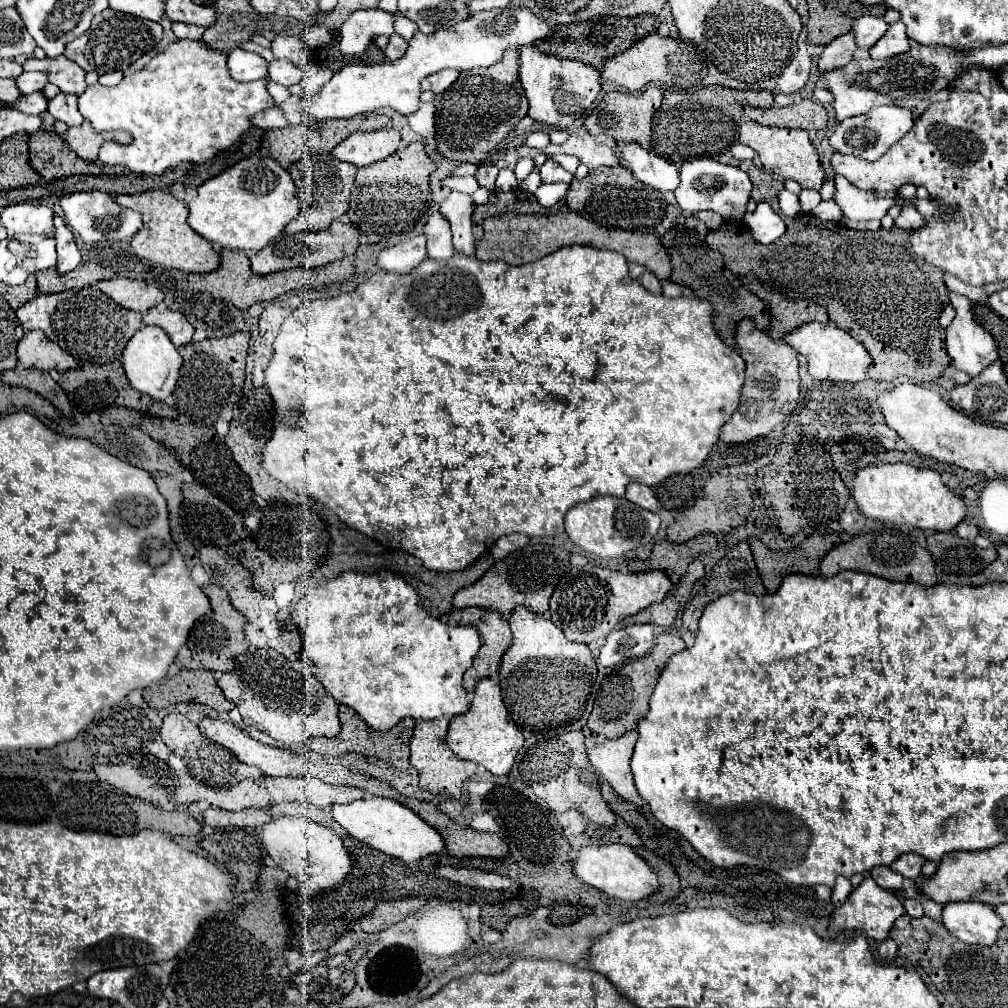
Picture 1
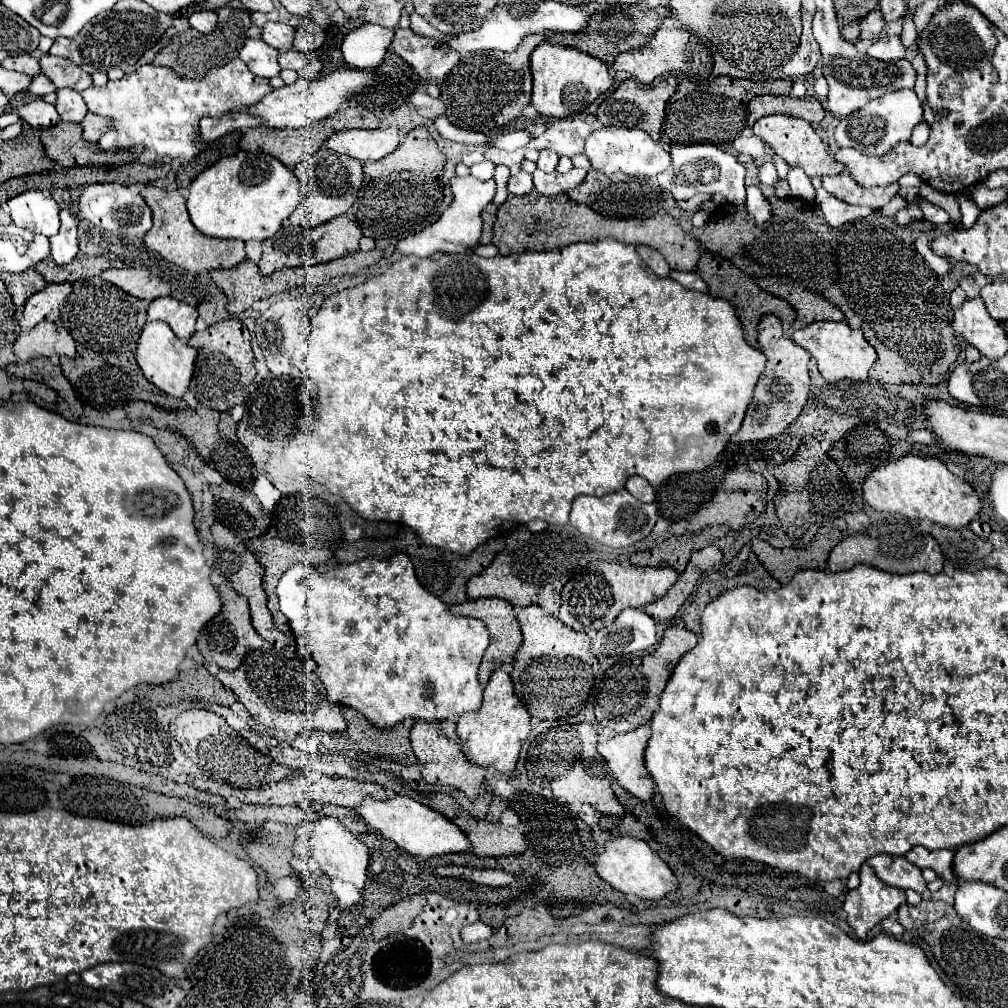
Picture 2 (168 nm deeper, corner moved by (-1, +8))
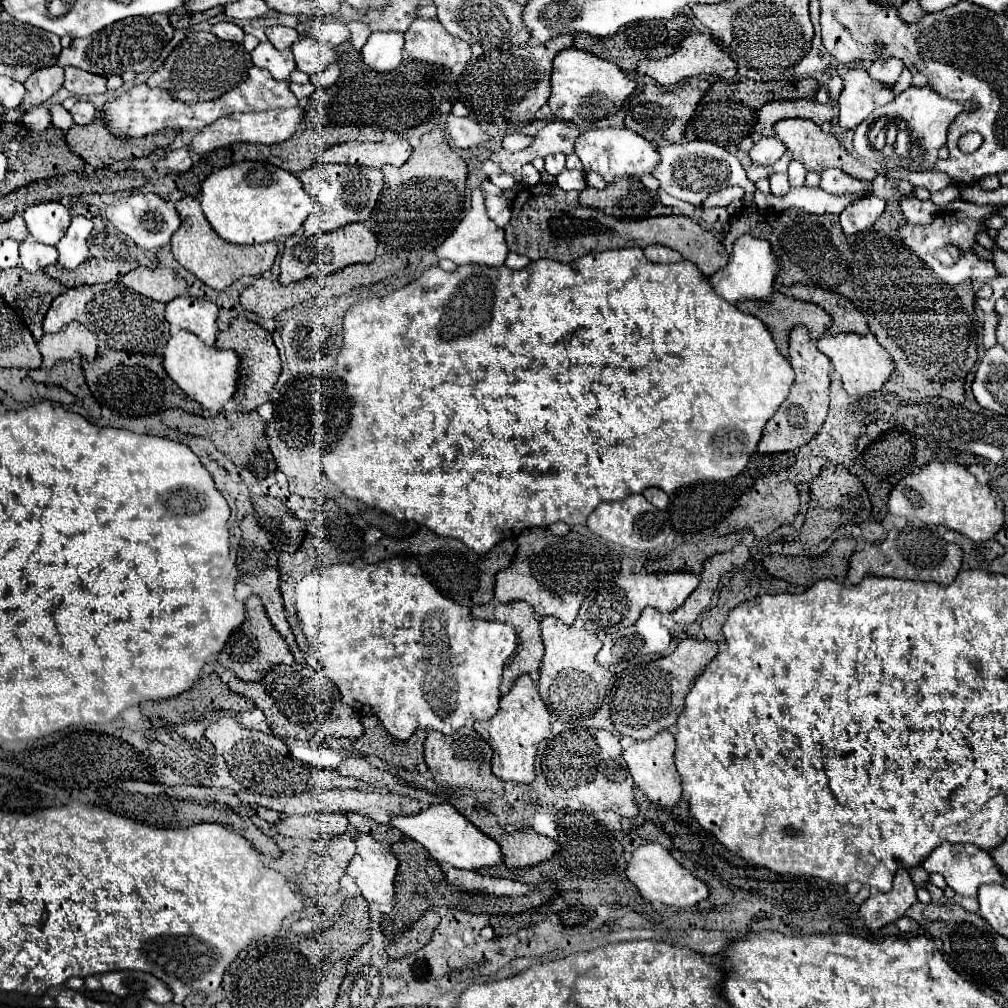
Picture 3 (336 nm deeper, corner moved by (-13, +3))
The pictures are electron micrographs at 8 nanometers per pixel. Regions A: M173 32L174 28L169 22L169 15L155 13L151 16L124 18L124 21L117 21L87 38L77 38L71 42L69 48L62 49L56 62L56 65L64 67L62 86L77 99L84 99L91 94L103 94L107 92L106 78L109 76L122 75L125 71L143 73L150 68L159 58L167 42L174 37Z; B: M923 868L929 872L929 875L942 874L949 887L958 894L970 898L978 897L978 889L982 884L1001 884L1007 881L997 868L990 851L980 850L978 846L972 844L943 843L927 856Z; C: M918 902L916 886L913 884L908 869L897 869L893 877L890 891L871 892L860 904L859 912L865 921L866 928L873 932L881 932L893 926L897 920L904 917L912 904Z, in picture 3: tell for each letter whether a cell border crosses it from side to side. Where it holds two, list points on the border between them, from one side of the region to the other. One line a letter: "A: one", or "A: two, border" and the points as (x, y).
A: two, border (64, 67), (66, 65), (80, 67), (86, 71), (102, 75), (105, 79)
B: one
C: one

